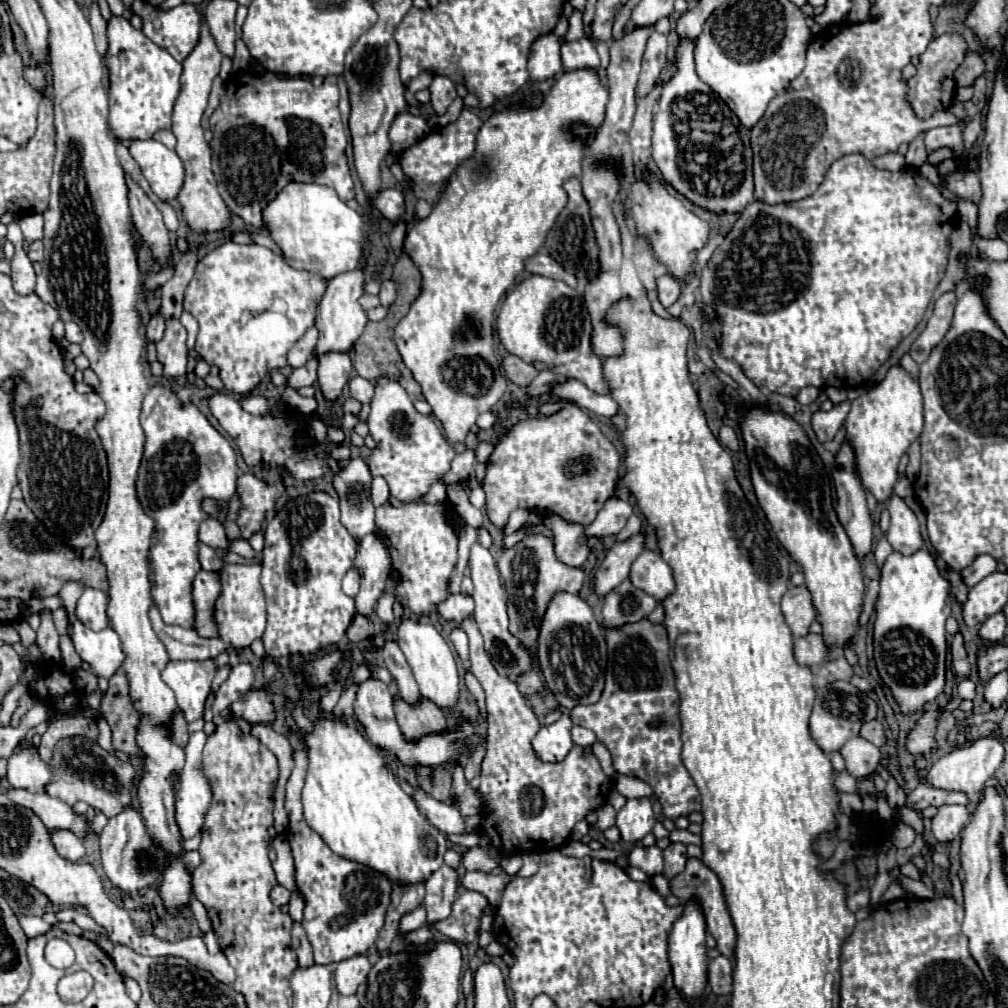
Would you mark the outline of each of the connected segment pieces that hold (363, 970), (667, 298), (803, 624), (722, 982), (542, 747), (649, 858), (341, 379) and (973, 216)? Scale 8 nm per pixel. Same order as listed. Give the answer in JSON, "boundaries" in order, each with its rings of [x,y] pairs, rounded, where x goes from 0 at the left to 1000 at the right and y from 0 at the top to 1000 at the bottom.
{"boundaries":[[[[361,946],[345,950],[343,954],[335,954],[333,962],[331,962],[335,984],[341,988],[351,986],[353,980],[363,972],[367,960],[369,960],[369,956],[365,954],[365,950]]],[[[661,272],[661,274],[655,274],[655,276],[651,278],[651,282],[653,282],[653,298],[657,300],[659,306],[667,304],[667,302],[675,296],[677,286],[675,286],[673,278],[669,278],[667,274],[663,274],[663,272]]],[[[786,581],[776,593],[778,613],[790,633],[804,627],[804,619],[810,615],[812,607],[806,599],[806,589],[800,581]]],[[[712,948],[704,952],[702,958],[702,976],[708,986],[724,986],[726,984],[726,954],[720,948]]],[[[558,710],[554,716],[546,720],[538,720],[528,734],[528,742],[532,750],[538,756],[556,756],[567,740],[565,722],[567,722],[567,716],[563,710]]],[[[631,839],[627,845],[625,845],[625,859],[633,859],[635,863],[639,863],[643,869],[649,869],[649,867],[655,867],[657,865],[657,843],[653,839]]],[[[321,349],[315,353],[315,381],[323,397],[337,393],[349,369],[345,349]]],[[[950,200],[950,210],[952,210],[952,216],[958,218],[966,230],[968,222],[970,222],[970,204],[964,200]]]]}

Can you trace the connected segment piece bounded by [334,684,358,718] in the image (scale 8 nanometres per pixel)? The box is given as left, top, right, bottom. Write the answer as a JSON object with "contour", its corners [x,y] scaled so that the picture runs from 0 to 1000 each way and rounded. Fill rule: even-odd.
{"contour":[[[349,679],[347,683],[343,683],[343,688],[339,688],[337,690],[337,694],[335,694],[335,698],[333,698],[333,702],[331,702],[331,708],[335,708],[335,710],[347,710],[349,708],[349,696],[351,696],[351,690],[353,690],[353,679]]]}

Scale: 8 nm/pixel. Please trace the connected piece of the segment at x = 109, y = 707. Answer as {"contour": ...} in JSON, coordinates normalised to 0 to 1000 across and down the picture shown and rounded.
{"contour":[[[117,665],[109,673],[109,683],[105,690],[101,692],[99,706],[111,722],[111,740],[123,748],[141,750],[133,734],[135,720],[137,720],[137,708],[133,708],[133,702],[127,690],[127,677],[121,665]]]}

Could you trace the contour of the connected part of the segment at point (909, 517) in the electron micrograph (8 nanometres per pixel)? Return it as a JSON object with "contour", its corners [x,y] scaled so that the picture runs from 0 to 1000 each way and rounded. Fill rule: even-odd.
{"contour":[[[889,490],[879,498],[879,504],[885,514],[879,534],[885,540],[885,544],[895,550],[907,550],[907,546],[913,546],[915,530],[913,530],[913,518],[909,510]]]}

